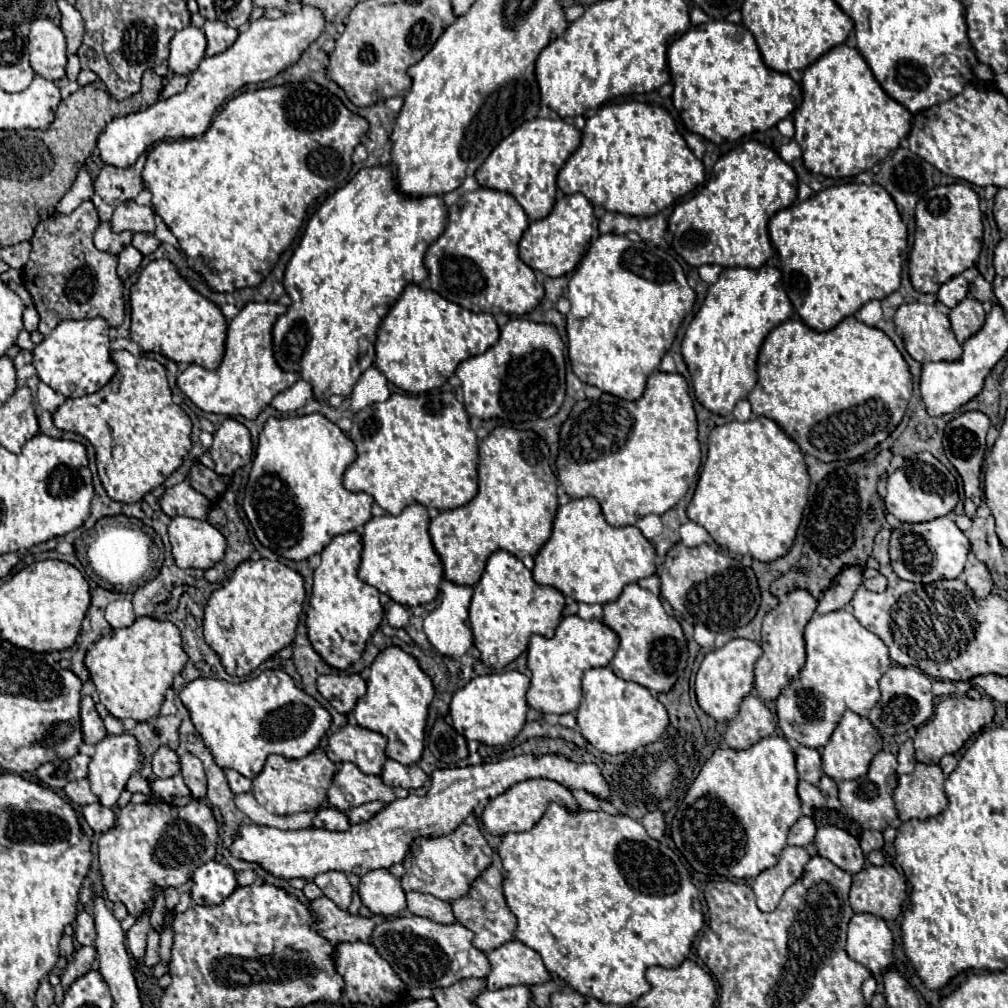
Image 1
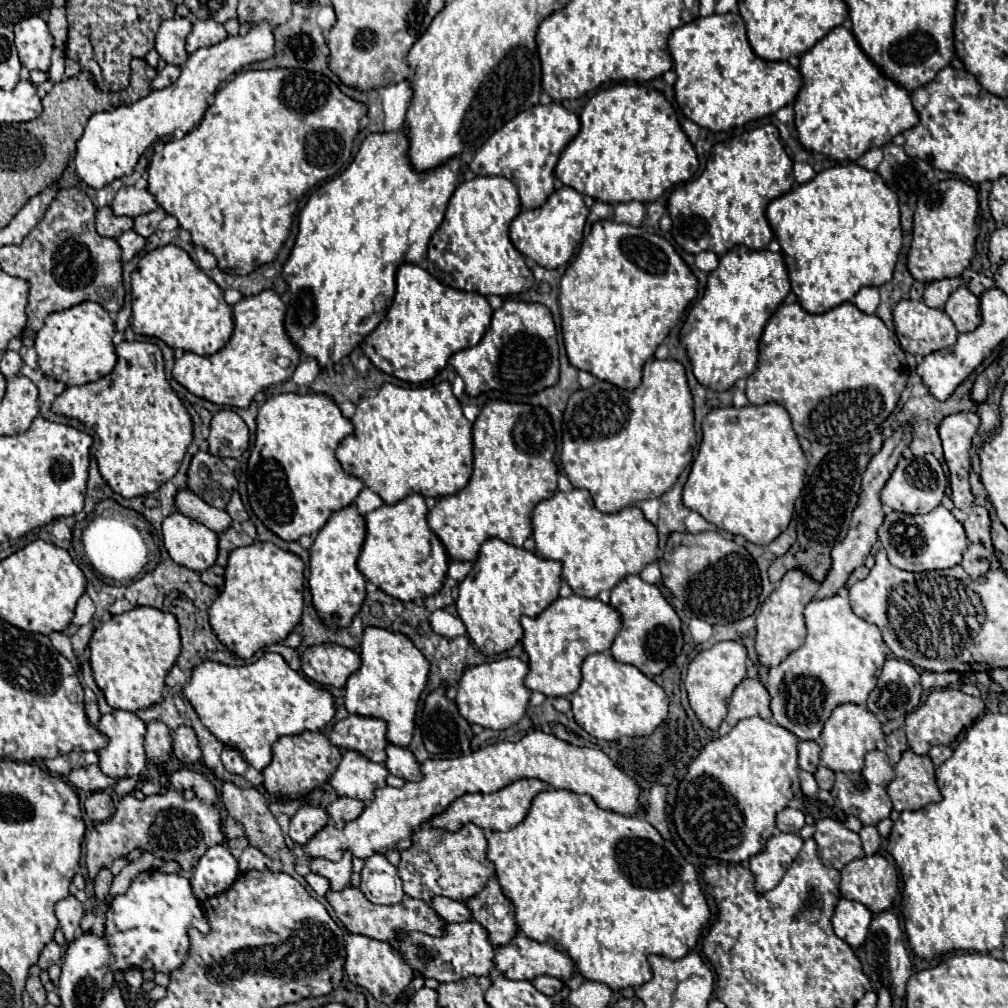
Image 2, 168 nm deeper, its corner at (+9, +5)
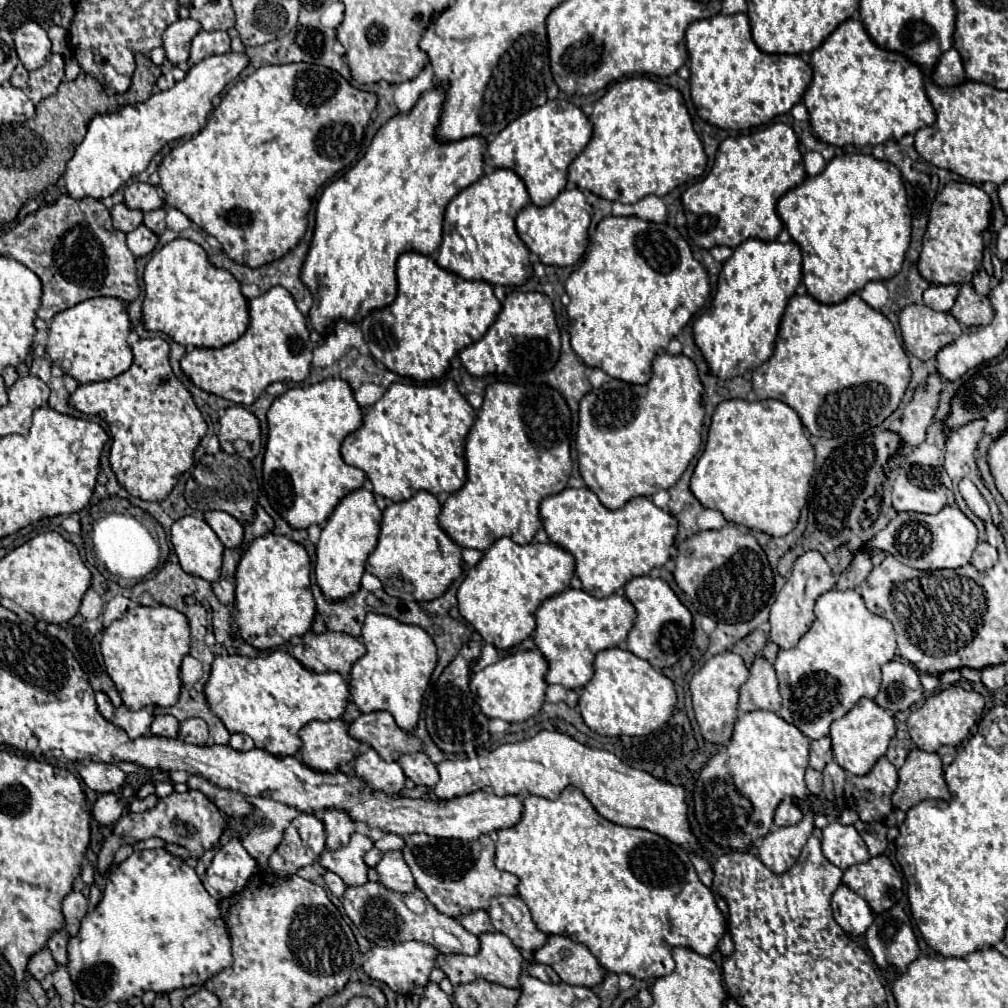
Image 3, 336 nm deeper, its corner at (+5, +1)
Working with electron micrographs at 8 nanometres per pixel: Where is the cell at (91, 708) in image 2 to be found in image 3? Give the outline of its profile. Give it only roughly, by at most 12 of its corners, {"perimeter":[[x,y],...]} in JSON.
{"perimeter":[[96,693],[96,705],[104,719],[112,719],[114,707],[104,693]]}

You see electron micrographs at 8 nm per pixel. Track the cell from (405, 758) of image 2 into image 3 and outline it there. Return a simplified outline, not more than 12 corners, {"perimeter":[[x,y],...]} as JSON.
{"perimeter":[[422,751],[400,755],[404,775],[416,785],[438,781],[436,765]]}

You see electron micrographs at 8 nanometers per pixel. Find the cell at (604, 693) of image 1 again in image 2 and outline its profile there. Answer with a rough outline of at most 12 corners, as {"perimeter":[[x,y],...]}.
{"perimeter":[[588,655],[570,695],[596,739],[640,737],[668,717],[638,667]]}

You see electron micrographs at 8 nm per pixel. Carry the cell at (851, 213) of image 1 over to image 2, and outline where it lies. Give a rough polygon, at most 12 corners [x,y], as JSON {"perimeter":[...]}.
{"perimeter":[[858,163],[768,205],[798,303],[892,279],[896,193]]}

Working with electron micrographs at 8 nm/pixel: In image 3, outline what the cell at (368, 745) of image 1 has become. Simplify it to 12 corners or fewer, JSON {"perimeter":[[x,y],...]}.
{"perimeter":[[388,711],[360,715],[350,737],[370,745],[384,761],[420,749]]}

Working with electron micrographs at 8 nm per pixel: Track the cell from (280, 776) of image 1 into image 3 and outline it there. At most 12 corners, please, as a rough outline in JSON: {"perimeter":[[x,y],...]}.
{"perimeter":[[342,719],[300,729],[300,759],[332,773],[360,743]]}

